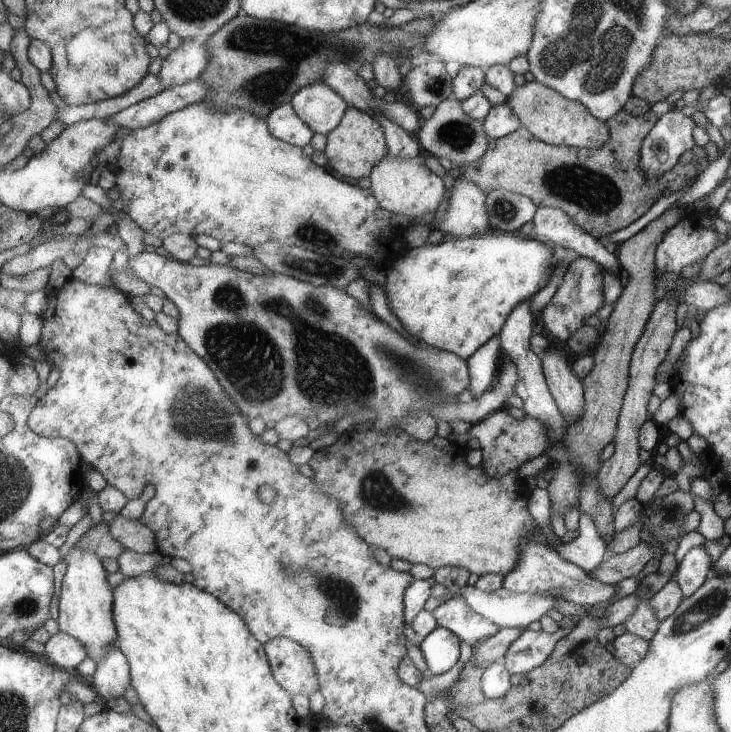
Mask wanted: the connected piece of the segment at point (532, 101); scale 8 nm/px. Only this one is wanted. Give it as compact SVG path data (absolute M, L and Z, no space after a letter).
M537 80L517 87L508 98L522 126L540 141L550 145L577 147L578 149L600 149L610 141L610 127L605 121L595 118L583 104L565 98L560 92L545 86Z

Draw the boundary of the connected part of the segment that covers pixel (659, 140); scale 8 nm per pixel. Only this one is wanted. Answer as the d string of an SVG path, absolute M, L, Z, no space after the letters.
M673 109L661 115L642 141L640 166L651 178L662 177L695 146L693 118Z

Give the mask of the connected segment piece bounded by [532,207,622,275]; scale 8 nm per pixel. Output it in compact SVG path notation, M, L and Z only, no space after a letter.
M541 207L533 223L533 238L542 243L550 243L563 248L571 248L581 257L595 259L603 268L617 273L621 271L621 264L616 255L599 244L599 241L579 224L564 210L555 207Z

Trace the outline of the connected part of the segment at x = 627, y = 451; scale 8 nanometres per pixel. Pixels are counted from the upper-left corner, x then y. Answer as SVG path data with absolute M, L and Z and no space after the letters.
M669 293L661 297L655 305L650 321L643 336L639 339L630 364L630 385L624 398L622 413L619 417L618 433L614 440L615 452L605 462L603 462L600 472L597 474L597 483L601 492L613 500L625 486L627 482L635 476L635 472L641 468L639 460L639 430L641 426L651 419L649 414L649 400L653 396L656 378L663 361L668 357L671 345L674 342L675 333L679 327L679 317L684 306L680 296L675 293Z

